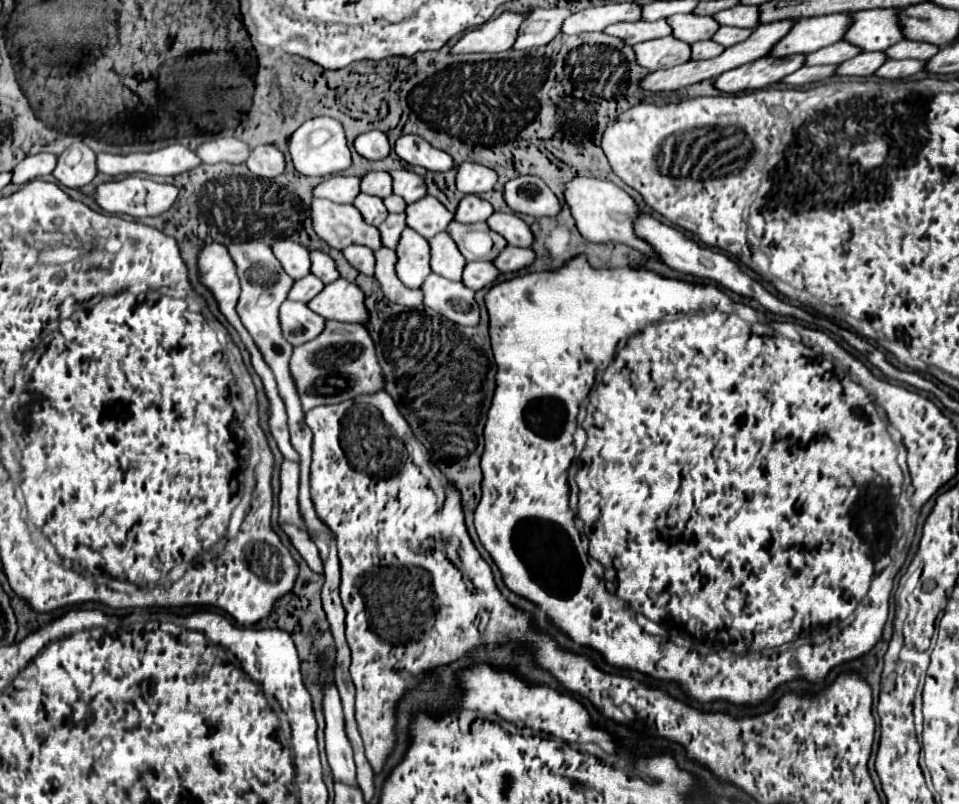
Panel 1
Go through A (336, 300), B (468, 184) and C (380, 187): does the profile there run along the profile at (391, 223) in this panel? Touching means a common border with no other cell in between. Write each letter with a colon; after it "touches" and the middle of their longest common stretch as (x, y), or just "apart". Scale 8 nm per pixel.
A: apart
B: apart
C: apart

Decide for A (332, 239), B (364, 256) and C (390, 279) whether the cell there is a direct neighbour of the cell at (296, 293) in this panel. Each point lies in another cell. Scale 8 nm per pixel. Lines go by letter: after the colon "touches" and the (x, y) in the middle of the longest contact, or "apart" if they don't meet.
A: apart
B: apart
C: apart

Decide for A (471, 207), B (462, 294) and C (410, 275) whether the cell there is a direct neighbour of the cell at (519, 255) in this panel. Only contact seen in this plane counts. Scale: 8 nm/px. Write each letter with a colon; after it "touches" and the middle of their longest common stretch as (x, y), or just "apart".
A: apart
B: apart
C: apart

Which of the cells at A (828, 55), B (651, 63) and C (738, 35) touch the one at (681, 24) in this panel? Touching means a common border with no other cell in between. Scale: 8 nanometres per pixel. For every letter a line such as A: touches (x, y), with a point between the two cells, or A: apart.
A: apart
B: touches (679, 40)
C: touches (714, 32)

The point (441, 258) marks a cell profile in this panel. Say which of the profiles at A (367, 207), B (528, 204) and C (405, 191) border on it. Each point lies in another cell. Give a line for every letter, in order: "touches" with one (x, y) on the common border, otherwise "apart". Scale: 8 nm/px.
A: apart
B: apart
C: apart

